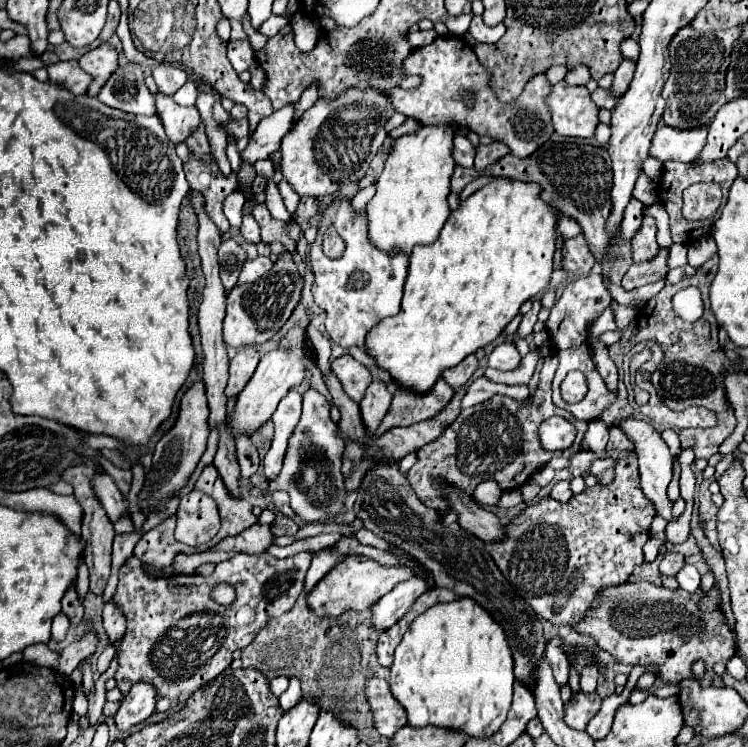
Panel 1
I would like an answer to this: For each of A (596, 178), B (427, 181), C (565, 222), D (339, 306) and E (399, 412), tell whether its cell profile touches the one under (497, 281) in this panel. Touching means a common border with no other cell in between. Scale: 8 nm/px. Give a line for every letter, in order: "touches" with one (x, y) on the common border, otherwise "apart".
A: touches (532, 183)
B: touches (435, 239)
C: touches (556, 222)
D: touches (400, 304)
E: touches (418, 393)

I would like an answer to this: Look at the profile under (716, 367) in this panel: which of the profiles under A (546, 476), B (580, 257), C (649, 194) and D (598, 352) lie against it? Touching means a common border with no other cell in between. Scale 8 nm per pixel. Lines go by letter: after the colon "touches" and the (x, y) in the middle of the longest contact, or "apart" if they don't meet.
A: apart
B: apart
C: apart
D: touches (615, 363)

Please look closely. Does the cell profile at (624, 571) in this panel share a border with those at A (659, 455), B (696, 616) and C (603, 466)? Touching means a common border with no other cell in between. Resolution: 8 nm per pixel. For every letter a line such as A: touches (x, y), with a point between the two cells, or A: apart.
A: touches (641, 485)
B: touches (594, 599)
C: touches (613, 479)

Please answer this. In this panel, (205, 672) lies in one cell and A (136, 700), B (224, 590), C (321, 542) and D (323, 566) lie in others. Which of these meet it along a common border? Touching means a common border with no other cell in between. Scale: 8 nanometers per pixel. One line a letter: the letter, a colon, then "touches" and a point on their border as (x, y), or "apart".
A: touches (149, 684)
B: touches (219, 603)
C: touches (289, 556)
D: touches (306, 572)

